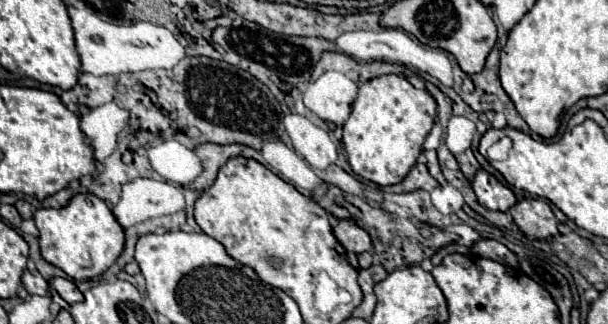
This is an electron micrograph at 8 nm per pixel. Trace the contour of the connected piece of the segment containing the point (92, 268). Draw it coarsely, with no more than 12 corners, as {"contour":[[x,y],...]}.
{"contour":[[79,193],[35,215],[41,255],[95,279],[123,253],[111,207]]}

